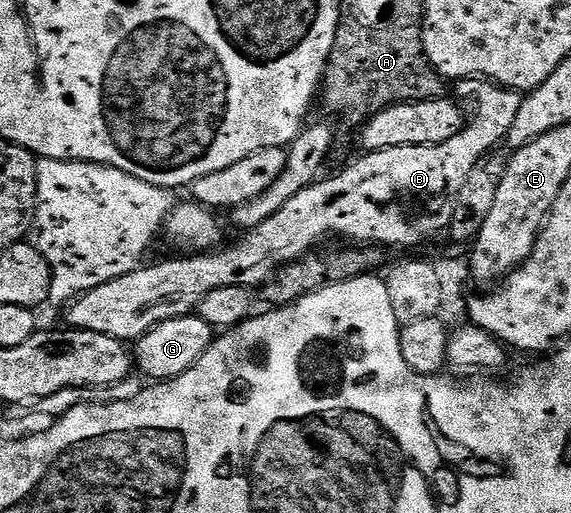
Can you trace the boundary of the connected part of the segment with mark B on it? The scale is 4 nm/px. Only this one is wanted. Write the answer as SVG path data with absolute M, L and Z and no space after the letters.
M463 78L455 86L458 87L452 91L453 97L459 103L465 104L468 110L470 105L471 114L469 110L468 121L460 132L456 132L456 136L452 136L452 140L444 140L444 144L435 146L401 146L363 153L363 158L356 159L339 174L334 174L331 178L323 177L308 188L296 192L296 196L292 196L292 200L288 200L288 204L284 204L280 212L268 216L264 224L245 231L238 236L242 238L236 239L231 246L223 245L213 252L174 256L178 258L172 259L171 262L158 262L155 266L143 265L131 274L120 276L108 284L100 284L100 288L92 288L87 294L81 294L69 303L65 311L66 318L70 321L67 323L75 330L100 332L121 342L133 344L140 336L156 328L156 324L195 313L198 305L214 289L233 286L254 288L265 283L278 267L311 253L319 245L317 242L329 234L335 234L336 237L342 238L338 240L345 240L350 244L374 243L387 248L386 246L418 246L425 238L430 238L441 230L443 233L449 227L453 202L463 187L464 180L468 178L472 168L476 167L476 162L495 149L493 146L506 142L506 133L512 128L516 116L520 113L523 99L519 91L499 86L497 82L488 78Z

